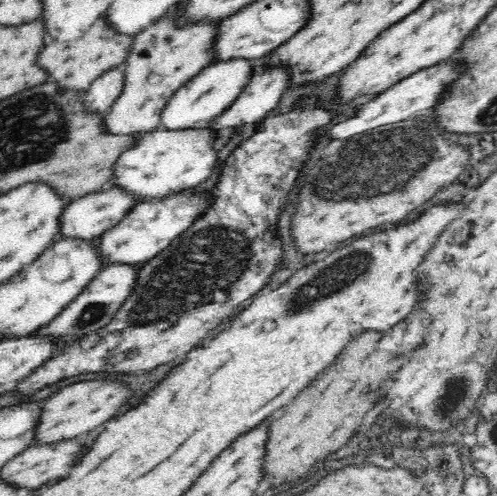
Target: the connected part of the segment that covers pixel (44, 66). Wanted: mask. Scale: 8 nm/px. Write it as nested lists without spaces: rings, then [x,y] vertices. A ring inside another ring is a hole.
[[[104,16],[100,17],[87,32],[72,42],[47,42],[36,56],[37,66],[48,74],[48,80],[58,83],[58,92],[85,92],[98,77],[108,70],[123,67],[135,37],[120,35],[114,31]]]

